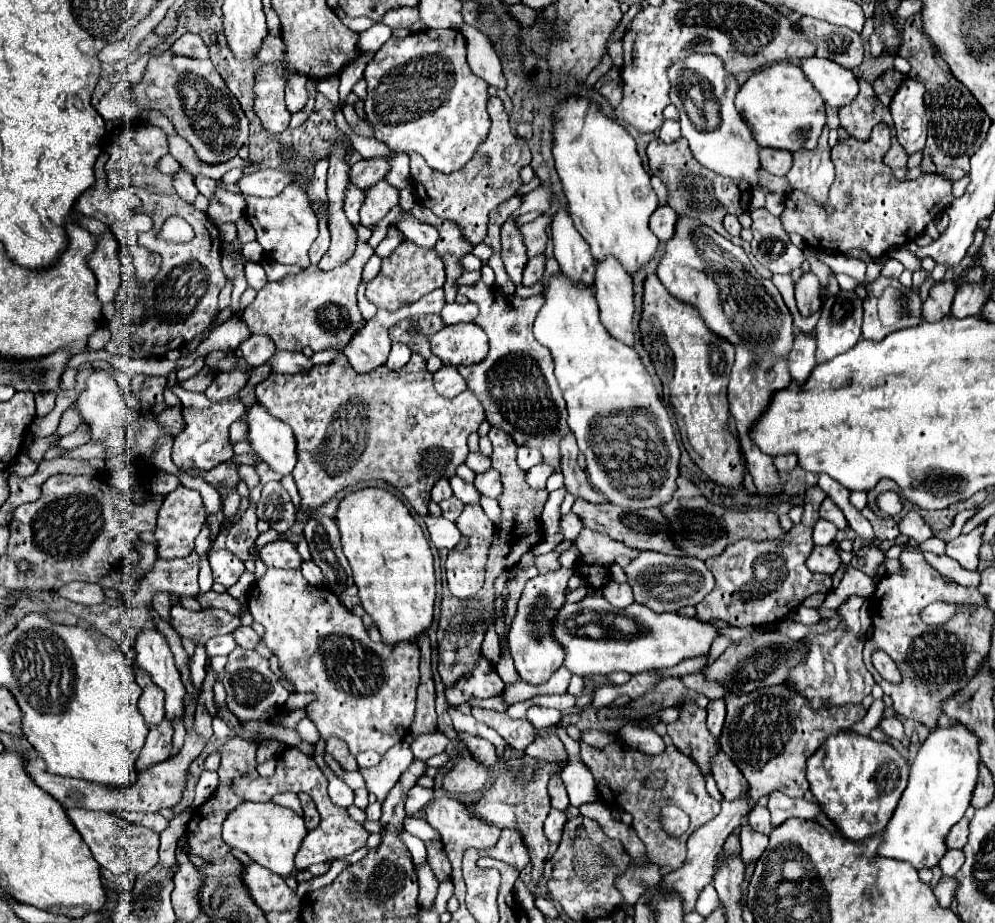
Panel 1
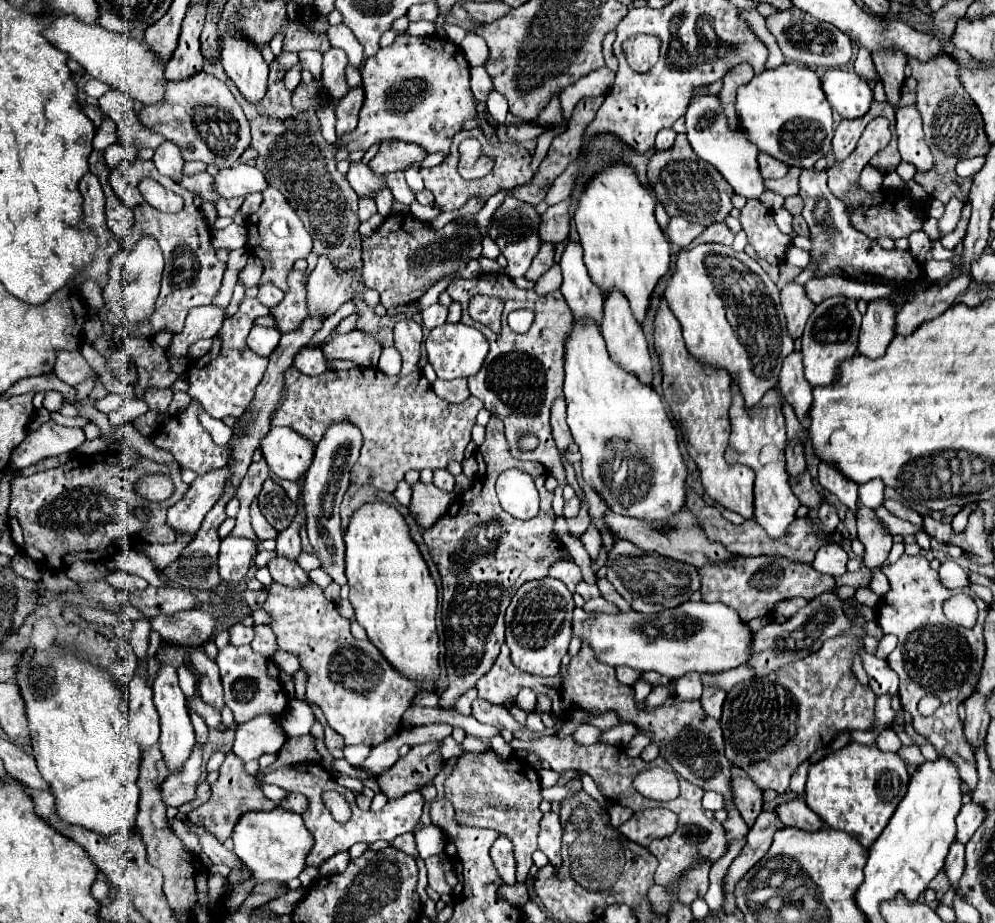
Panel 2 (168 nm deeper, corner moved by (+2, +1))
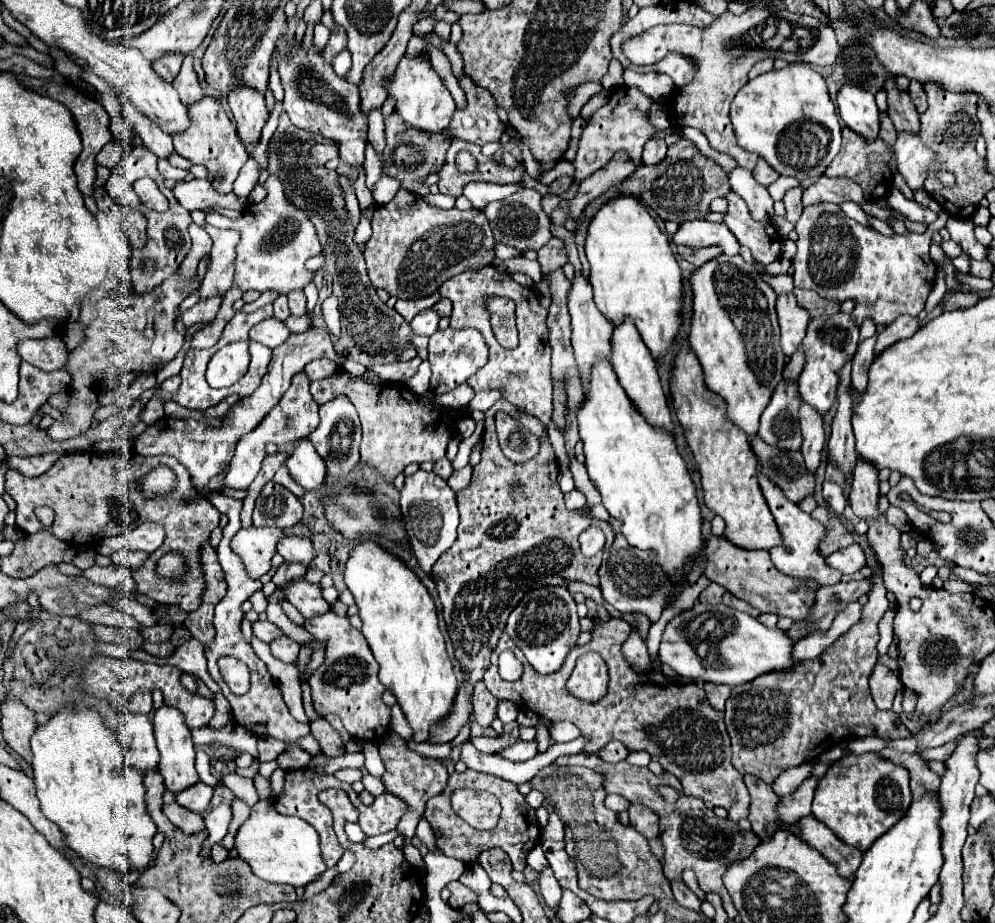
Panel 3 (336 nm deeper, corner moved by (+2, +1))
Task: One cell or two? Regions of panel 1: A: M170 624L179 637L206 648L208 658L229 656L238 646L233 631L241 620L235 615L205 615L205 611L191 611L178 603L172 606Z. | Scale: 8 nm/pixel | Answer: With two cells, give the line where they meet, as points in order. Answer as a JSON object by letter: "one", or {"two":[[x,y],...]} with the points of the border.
{"A":{"two":[[231,634],[229,632],[216,634],[205,643],[205,646]]}}

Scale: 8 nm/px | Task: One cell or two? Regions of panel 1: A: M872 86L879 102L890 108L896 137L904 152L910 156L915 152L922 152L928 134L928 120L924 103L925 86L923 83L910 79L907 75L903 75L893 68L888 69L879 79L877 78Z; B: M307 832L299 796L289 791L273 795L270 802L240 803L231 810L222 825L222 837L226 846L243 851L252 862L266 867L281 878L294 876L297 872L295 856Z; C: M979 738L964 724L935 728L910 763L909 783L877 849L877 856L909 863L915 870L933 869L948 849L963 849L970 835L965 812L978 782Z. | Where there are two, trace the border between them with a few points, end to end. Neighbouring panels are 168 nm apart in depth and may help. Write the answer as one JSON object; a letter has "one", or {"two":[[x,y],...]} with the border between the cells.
{"A":{"two":[[907,77],[893,93],[889,106]]},"B":{"two":[[270,802],[273,801],[281,806],[291,808],[302,816]]},"C":{"two":[[964,816],[950,829],[946,836],[945,844],[948,848]]}}

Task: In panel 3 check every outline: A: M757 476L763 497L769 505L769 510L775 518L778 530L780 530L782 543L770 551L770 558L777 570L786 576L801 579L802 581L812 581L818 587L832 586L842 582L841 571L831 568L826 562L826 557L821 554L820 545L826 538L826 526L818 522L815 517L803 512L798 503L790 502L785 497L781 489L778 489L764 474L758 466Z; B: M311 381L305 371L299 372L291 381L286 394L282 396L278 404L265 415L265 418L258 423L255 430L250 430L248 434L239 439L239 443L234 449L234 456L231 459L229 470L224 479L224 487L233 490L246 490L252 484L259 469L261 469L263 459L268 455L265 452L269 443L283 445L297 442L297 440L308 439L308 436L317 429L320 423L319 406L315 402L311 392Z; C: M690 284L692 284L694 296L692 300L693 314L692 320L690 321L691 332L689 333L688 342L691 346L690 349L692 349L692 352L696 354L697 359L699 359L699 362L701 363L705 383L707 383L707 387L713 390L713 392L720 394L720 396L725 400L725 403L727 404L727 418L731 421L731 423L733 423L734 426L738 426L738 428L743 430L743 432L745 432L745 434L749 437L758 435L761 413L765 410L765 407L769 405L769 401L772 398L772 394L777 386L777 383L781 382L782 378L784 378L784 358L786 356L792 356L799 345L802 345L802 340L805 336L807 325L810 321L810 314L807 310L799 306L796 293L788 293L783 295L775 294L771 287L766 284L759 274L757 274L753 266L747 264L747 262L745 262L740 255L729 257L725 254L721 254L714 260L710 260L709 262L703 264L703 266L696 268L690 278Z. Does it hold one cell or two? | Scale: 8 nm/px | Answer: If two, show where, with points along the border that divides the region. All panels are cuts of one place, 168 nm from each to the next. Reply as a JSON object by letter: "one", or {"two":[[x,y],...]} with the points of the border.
{"A":"one","B":"one","C":{"two":[[778,295],[775,299],[775,310],[779,326],[779,344],[785,356]]}}

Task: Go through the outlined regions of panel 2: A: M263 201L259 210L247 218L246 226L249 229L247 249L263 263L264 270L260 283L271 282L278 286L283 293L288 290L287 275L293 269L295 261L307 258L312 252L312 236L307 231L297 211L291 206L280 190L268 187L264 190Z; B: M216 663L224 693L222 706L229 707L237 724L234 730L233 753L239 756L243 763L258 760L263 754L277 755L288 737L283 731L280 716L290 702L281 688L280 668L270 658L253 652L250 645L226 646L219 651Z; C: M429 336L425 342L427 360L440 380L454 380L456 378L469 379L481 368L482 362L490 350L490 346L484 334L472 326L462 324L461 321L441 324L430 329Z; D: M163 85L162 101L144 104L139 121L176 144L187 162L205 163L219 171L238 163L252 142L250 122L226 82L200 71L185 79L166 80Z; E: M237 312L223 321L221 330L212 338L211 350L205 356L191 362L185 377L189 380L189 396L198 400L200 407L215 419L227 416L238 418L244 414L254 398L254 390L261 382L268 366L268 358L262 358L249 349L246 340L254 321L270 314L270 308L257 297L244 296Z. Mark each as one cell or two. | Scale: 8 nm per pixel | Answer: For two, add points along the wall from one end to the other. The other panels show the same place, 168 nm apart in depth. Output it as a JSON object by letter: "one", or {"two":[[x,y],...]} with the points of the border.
{"A":"one","B":{"two":[[279,717],[271,713],[259,713],[251,719],[237,724]]},"C":"one","D":"one","E":"one"}

